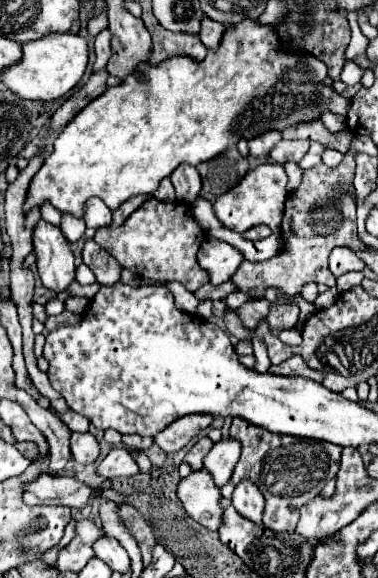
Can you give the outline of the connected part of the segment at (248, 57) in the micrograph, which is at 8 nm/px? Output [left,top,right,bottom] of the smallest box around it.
[25,19,349,217]

